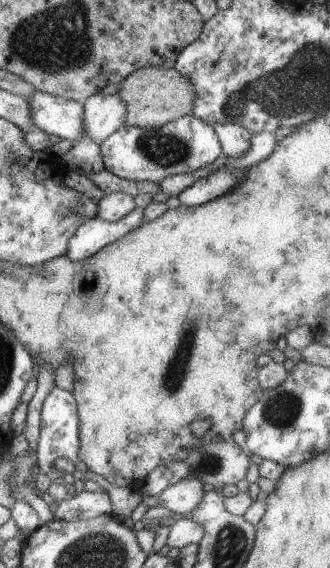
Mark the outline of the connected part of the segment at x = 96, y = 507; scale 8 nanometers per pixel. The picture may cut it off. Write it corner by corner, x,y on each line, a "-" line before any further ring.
80,489
77,495
68,496
67,499
57,503
54,518
66,521
85,520
110,512
111,504
107,493

